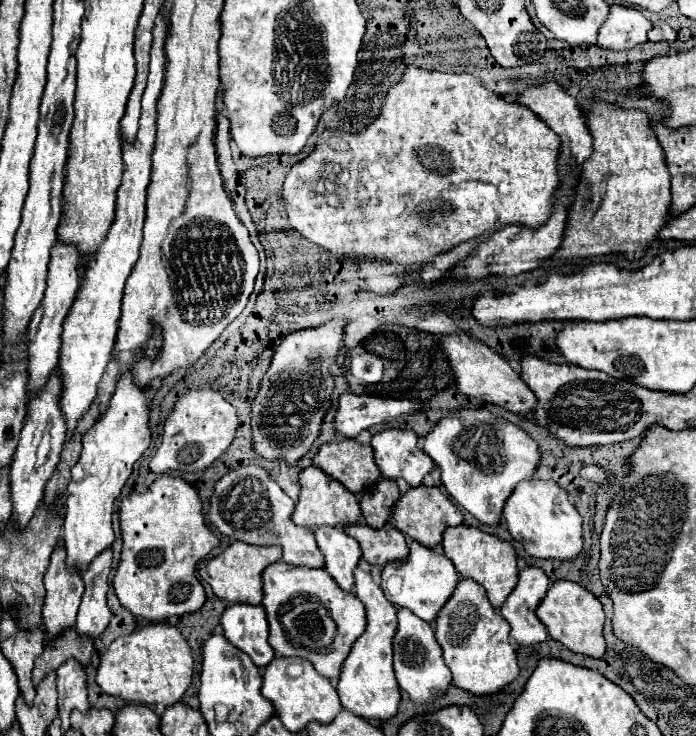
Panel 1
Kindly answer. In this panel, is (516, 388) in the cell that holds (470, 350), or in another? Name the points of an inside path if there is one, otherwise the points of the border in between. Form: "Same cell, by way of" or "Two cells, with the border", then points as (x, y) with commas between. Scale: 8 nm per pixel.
Same cell, by way of (487, 375)

